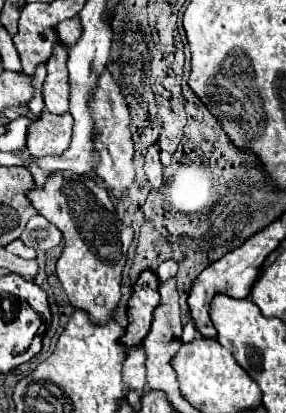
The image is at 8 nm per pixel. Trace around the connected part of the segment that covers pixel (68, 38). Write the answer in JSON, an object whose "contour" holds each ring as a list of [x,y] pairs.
{"contour":[[[71,17],[71,19],[65,19],[61,21],[61,25],[57,25],[57,35],[61,39],[61,43],[65,43],[67,49],[73,49],[73,45],[79,41],[83,33],[83,27],[81,27],[81,21],[79,17]]]}

